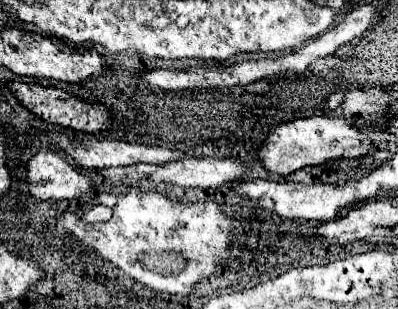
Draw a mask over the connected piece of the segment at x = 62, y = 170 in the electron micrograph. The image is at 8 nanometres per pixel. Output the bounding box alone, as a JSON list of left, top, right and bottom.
[26,151,94,201]

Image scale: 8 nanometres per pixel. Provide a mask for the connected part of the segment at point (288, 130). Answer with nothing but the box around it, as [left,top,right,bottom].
[256,117,370,175]

